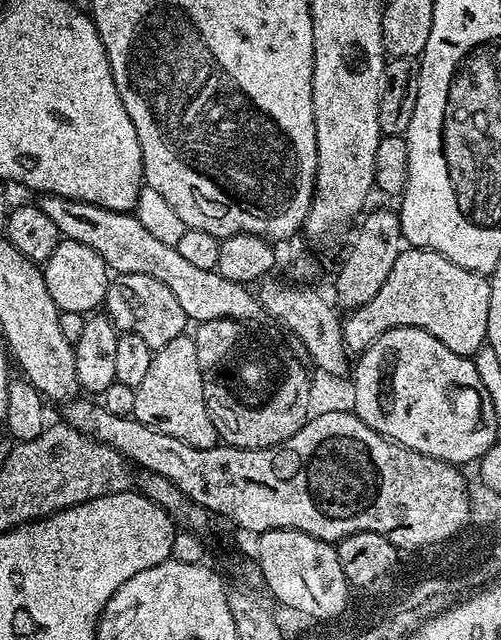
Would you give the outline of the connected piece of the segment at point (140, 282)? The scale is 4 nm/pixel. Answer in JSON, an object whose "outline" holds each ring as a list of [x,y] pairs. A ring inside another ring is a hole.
{"outline":[[[117,274],[110,279],[105,295],[104,311],[116,326],[118,333],[139,334],[153,349],[167,346],[171,338],[186,331],[187,321],[179,302],[163,282],[147,278],[147,274]]]}

